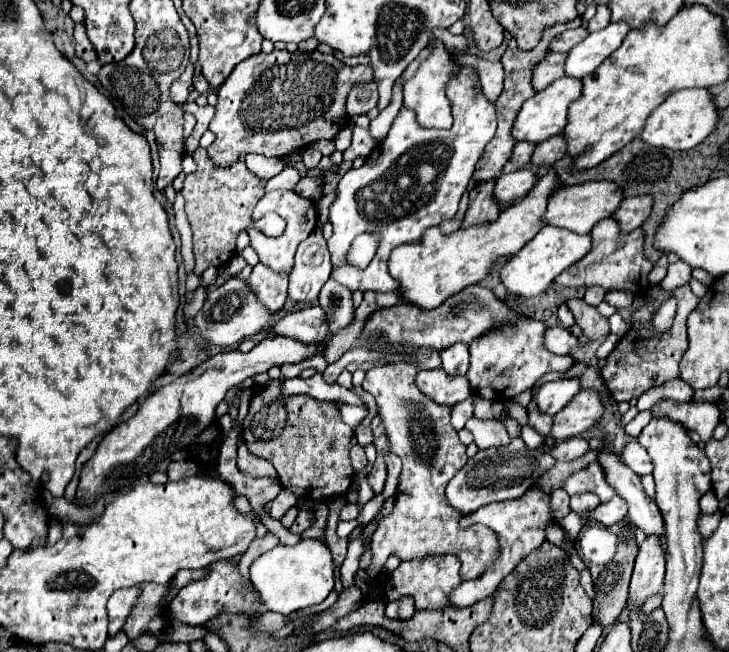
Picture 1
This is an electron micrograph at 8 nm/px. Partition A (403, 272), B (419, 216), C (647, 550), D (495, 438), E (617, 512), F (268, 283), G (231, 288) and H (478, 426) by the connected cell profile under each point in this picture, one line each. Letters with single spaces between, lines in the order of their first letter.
A
B
C
D H
E
F
G

